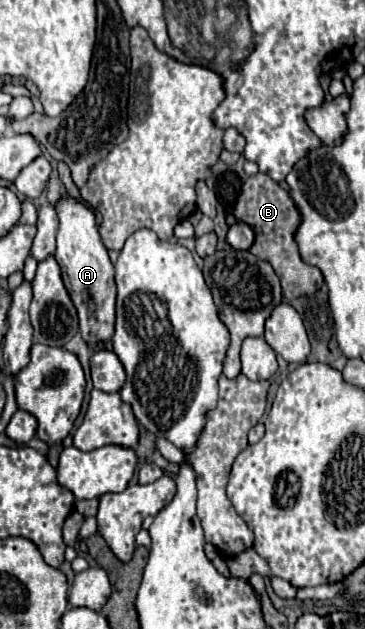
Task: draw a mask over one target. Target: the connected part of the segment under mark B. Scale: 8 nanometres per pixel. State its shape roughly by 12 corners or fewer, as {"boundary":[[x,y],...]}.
{"boundary":[[266,174],[248,176],[234,206],[272,264],[286,300],[314,294],[322,272],[304,264],[290,194]]}

